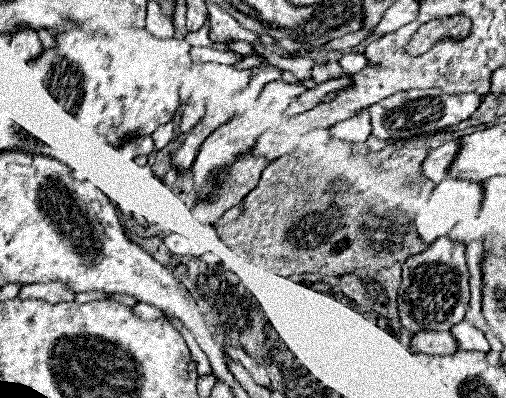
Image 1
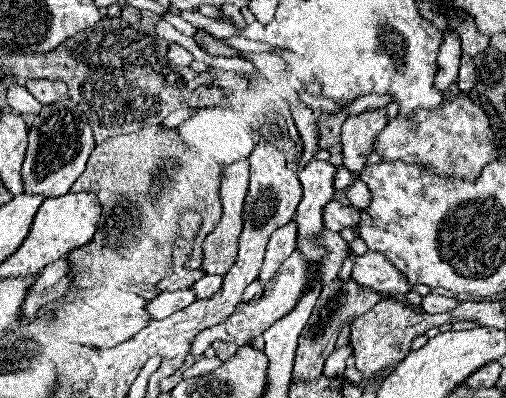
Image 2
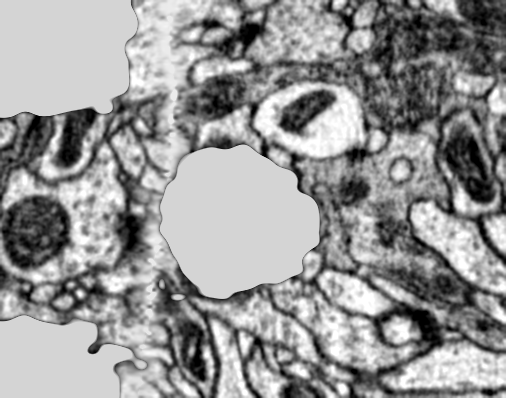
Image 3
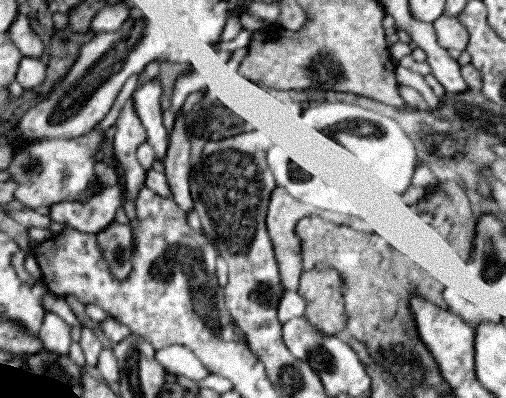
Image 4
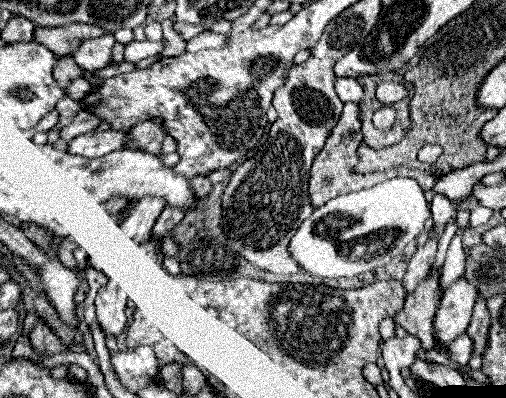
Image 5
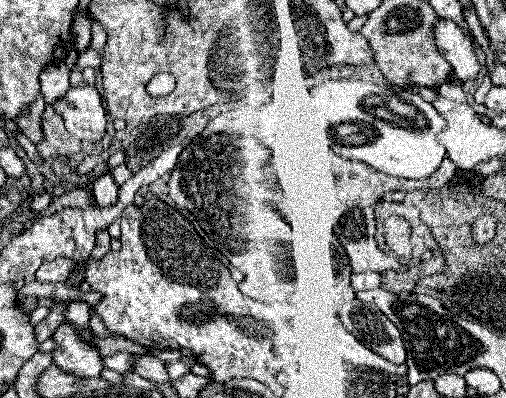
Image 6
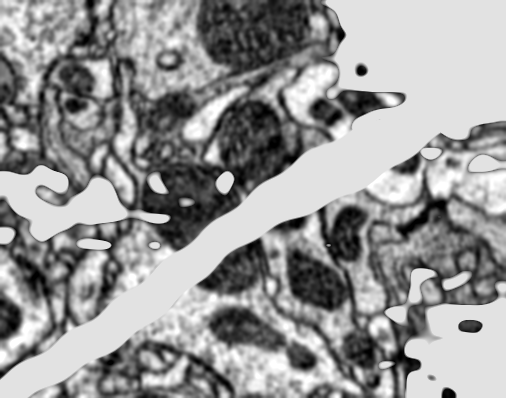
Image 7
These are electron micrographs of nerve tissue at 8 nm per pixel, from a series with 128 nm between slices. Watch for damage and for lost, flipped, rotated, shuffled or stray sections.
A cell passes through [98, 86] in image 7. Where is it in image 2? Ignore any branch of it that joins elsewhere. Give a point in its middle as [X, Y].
[314, 178]

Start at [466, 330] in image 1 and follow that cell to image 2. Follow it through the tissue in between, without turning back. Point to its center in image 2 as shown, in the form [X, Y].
[20, 101]

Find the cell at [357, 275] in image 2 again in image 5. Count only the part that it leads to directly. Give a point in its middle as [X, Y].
[95, 143]

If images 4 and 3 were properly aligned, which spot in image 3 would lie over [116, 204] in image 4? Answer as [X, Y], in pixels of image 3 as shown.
[134, 243]

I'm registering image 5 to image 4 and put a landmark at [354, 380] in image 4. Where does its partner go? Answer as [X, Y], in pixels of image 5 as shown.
[412, 33]

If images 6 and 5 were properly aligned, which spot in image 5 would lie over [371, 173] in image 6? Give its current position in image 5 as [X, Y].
[365, 184]

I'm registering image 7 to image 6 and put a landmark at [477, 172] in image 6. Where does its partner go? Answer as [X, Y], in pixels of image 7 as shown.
[452, 194]

